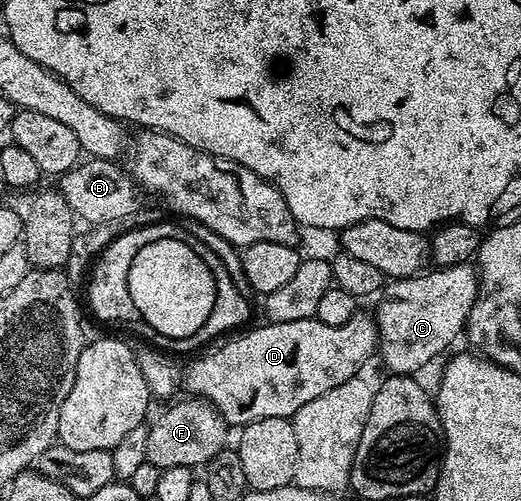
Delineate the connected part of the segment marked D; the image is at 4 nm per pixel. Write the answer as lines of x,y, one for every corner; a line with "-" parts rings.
357,312
341,326
322,324
317,318
263,325
229,337
225,346
202,355
182,374
183,389
208,401
232,428
267,418
291,419
302,404
357,377
368,357
378,350
376,320
371,313

